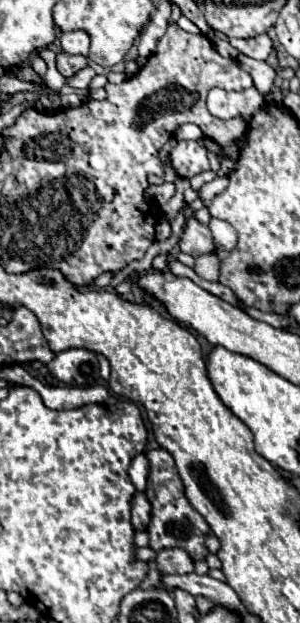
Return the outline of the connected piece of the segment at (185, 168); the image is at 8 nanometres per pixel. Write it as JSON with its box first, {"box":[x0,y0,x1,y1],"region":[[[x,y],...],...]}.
{"box":[171,141,209,179],"region":[[[179,141],[171,151],[171,161],[175,161],[179,177],[191,179],[193,175],[209,169],[207,149],[201,141]]]}

